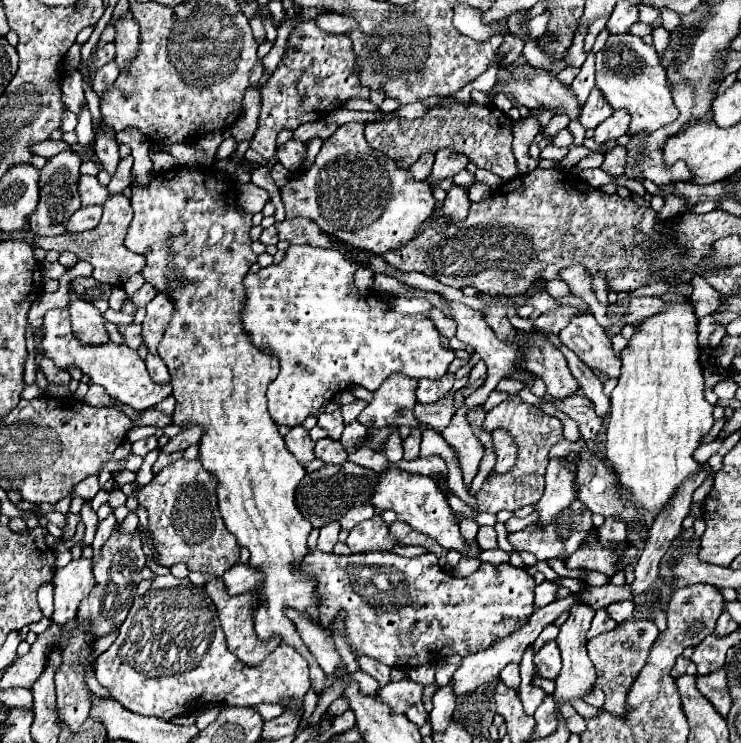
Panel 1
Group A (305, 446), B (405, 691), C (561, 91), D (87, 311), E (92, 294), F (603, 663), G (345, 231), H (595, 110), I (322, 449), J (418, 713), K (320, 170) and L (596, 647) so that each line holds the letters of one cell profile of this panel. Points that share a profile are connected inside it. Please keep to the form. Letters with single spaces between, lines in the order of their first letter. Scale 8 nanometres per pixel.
A
B
C
D
E
F L
G K
H
I
J

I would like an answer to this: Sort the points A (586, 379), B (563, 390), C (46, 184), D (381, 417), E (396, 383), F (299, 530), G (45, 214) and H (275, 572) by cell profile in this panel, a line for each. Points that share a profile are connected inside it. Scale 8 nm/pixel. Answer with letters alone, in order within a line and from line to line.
A
B
C G
D E
F H

